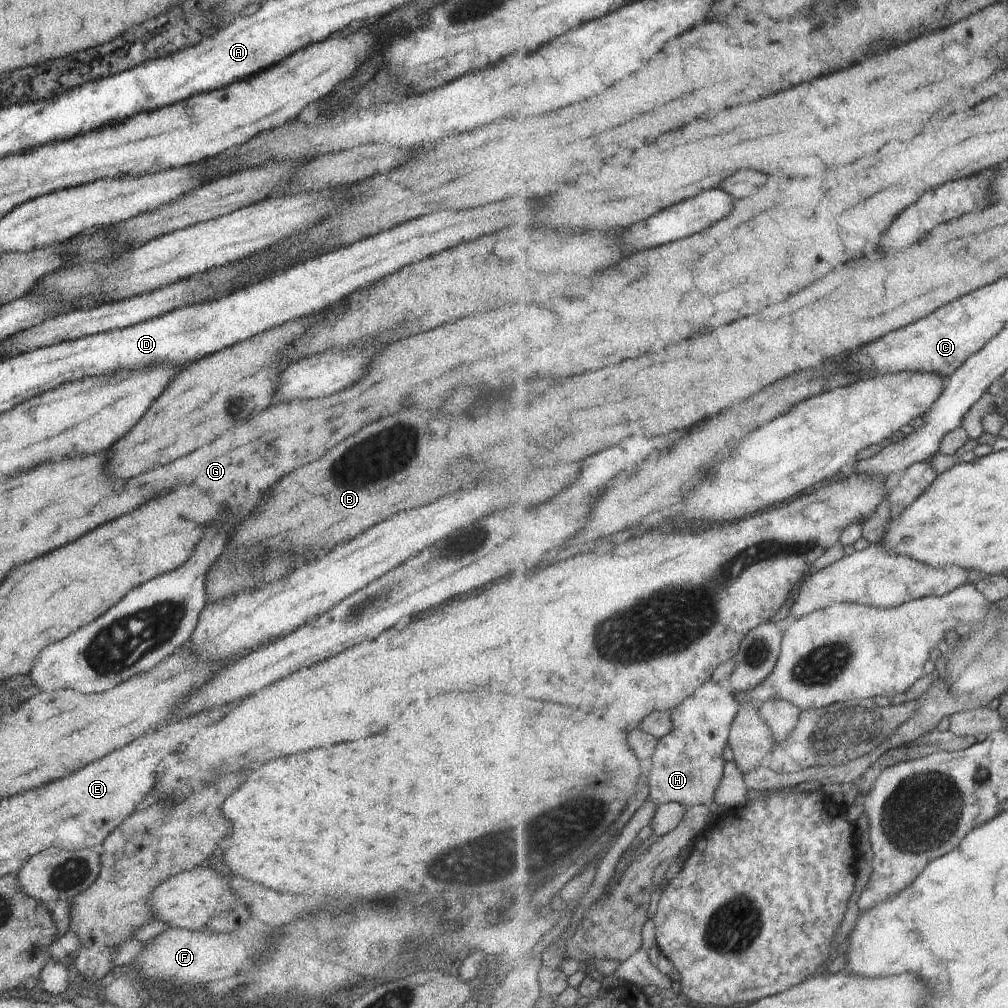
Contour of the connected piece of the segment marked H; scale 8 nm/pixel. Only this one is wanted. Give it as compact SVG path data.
M710 682L672 711L673 732L659 740L649 774L650 798L658 806L672 801L688 808L706 804L712 810L713 824L726 814L715 800L725 775L724 750L731 744L733 724L742 705L731 691Z

